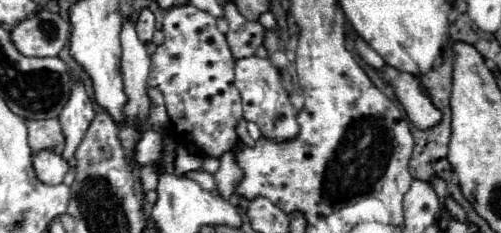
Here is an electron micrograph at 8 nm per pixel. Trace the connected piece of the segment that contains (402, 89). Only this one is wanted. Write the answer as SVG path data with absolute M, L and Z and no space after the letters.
M385 65L379 71L379 75L385 77L387 83L391 83L395 87L395 95L403 103L407 117L411 119L411 123L415 127L429 129L441 121L441 111L435 109L431 99L423 93L419 77L413 77L411 73L397 71L389 65Z

